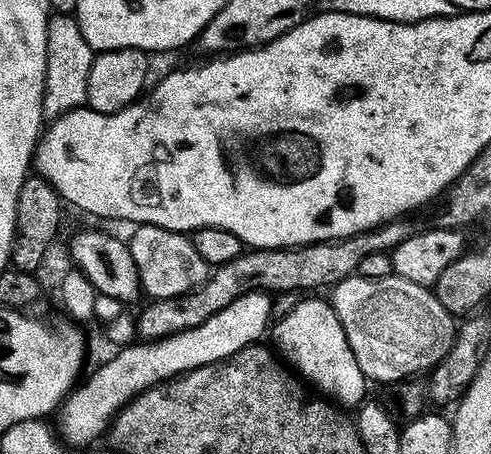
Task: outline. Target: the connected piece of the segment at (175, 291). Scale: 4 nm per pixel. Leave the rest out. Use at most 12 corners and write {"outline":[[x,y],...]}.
{"outline":[[148,224],[128,244],[146,297],[205,284],[207,263],[185,232]]}

